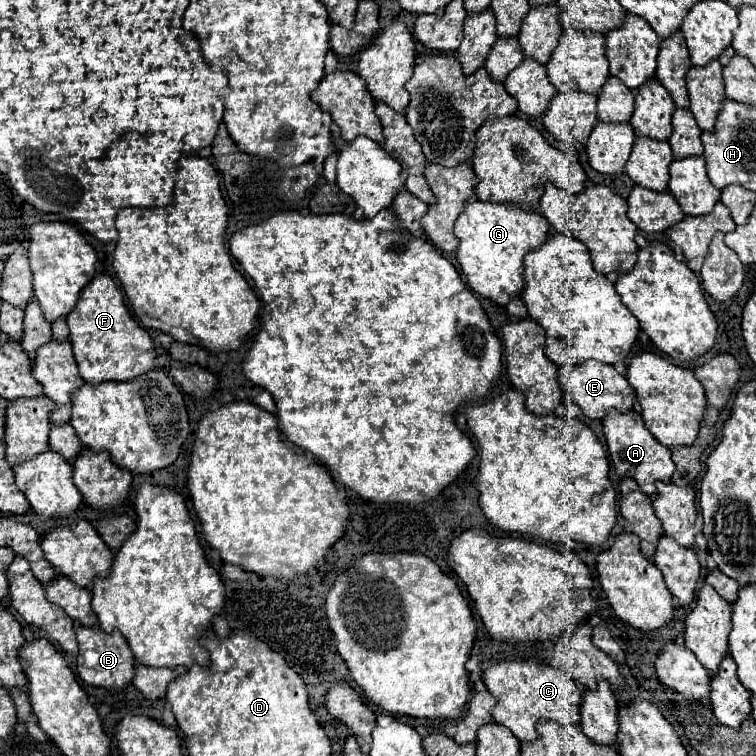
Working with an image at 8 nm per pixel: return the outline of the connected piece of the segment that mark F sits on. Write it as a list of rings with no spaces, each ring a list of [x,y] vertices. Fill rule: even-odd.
[[[95,274],[81,290],[75,308],[67,316],[69,340],[85,382],[133,380],[155,368],[155,346],[149,332],[129,314],[123,294],[109,274]]]

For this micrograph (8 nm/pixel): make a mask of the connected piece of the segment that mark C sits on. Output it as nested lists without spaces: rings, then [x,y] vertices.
[[[503,660],[491,664],[483,672],[483,682],[497,700],[493,708],[493,720],[507,726],[519,738],[519,742],[537,738],[535,722],[539,722],[541,718],[571,726],[579,724],[581,688],[577,686],[577,682],[569,680],[567,674],[557,666],[545,666],[537,660]]]

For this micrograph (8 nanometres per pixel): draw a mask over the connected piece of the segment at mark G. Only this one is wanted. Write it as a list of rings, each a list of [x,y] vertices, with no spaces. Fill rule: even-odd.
[[[469,200],[455,222],[455,236],[459,238],[455,254],[467,284],[477,294],[505,306],[523,288],[523,256],[543,244],[549,228],[549,222],[541,214],[523,210],[515,202]]]

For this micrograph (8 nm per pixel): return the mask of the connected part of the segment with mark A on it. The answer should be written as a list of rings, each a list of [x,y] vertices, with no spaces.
[[[613,410],[613,414],[607,414],[603,418],[603,430],[605,430],[607,448],[609,448],[617,474],[635,478],[645,494],[653,494],[655,482],[669,480],[671,474],[675,472],[675,462],[671,460],[671,450],[667,446],[659,444],[651,436],[651,432],[645,428],[641,416],[635,410],[629,410],[627,414],[619,414],[619,410]]]

